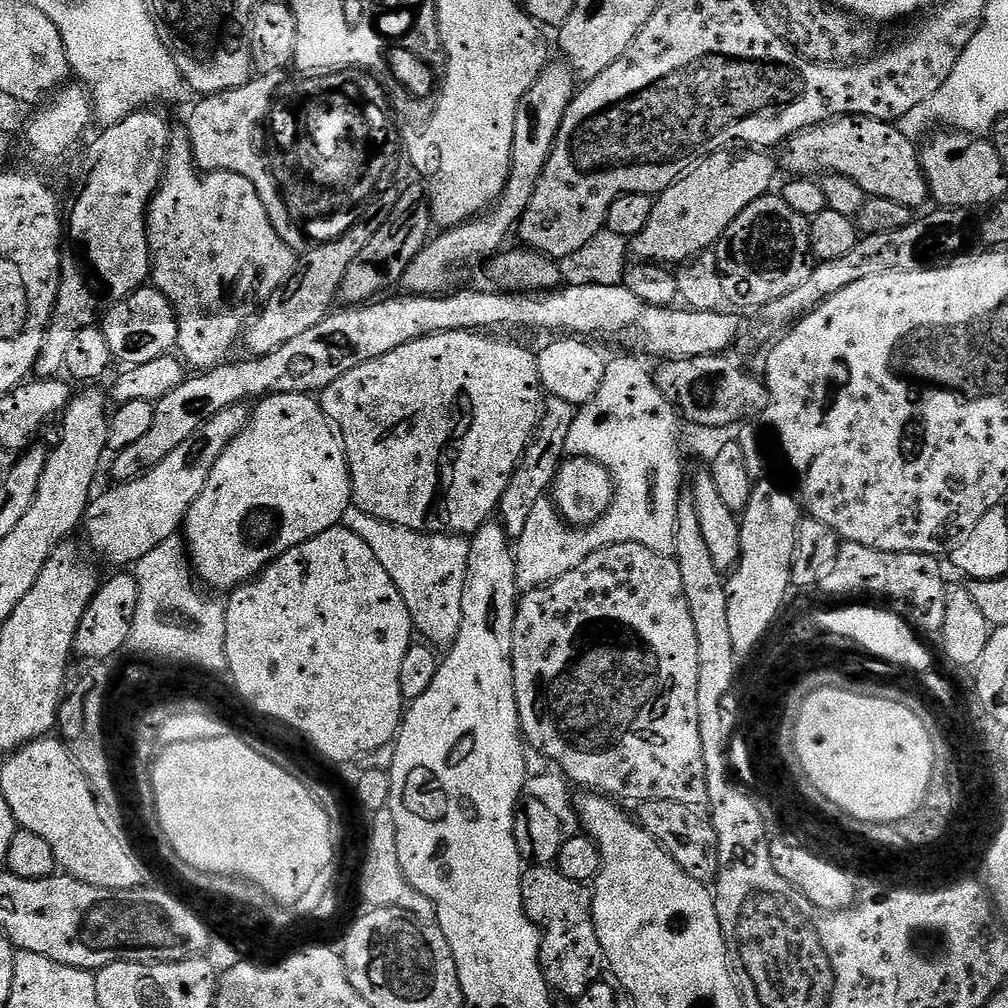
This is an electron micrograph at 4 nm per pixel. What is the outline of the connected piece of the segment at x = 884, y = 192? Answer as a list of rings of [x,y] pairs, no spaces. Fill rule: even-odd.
[[[841,116],[837,119],[830,120],[826,124],[821,124],[814,128],[806,128],[804,131],[798,133],[792,137],[791,140],[787,141],[786,147],[783,149],[784,152],[784,164],[792,171],[792,174],[799,174],[804,178],[816,178],[821,174],[832,173],[837,176],[845,176],[853,180],[858,186],[862,186],[862,190],[869,197],[880,197],[882,199],[890,199],[892,202],[901,203],[902,206],[906,206],[913,210],[919,210],[924,203],[929,203],[930,193],[928,191],[928,180],[924,176],[924,167],[920,164],[920,152],[918,148],[915,148],[913,137],[906,135],[906,133],[900,131],[899,127],[895,123],[887,120],[875,120],[869,116]]]

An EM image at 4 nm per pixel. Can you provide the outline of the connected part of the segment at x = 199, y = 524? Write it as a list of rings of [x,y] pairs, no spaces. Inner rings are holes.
[[[278,392],[264,396],[257,404],[260,405],[251,409],[248,425],[214,462],[202,494],[190,506],[182,525],[195,575],[209,589],[235,590],[247,584],[294,546],[337,527],[353,503],[352,475],[348,472],[344,445],[319,403],[302,392]]]

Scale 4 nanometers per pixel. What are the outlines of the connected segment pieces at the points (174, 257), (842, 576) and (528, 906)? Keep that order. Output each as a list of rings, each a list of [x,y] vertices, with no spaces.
[[[176,130],[172,133],[172,141],[168,144],[168,157],[164,163],[164,176],[160,180],[160,189],[148,204],[148,249],[152,255],[151,283],[170,302],[176,315],[178,334],[176,335],[175,351],[179,359],[189,369],[197,373],[209,372],[220,364],[229,363],[232,347],[238,344],[246,325],[255,317],[258,309],[270,299],[278,289],[296,272],[297,253],[293,252],[282,238],[278,238],[278,230],[270,222],[270,214],[266,214],[266,206],[262,206],[262,198],[258,198],[258,190],[250,182],[250,178],[242,178],[242,174],[233,172],[201,172],[196,167],[196,159],[192,156],[192,147],[187,131]]]
[[[844,542],[832,565],[820,576],[818,588],[832,596],[848,596],[851,592],[885,596],[897,604],[895,607],[913,629],[936,634],[939,633],[946,614],[946,577],[940,564],[937,557],[921,552],[883,552],[870,546]]]
[[[532,866],[525,871],[520,879],[522,886],[522,902],[524,912],[532,923],[540,929],[540,969],[546,978],[549,989],[564,998],[579,998],[586,994],[592,984],[601,979],[600,971],[605,971],[604,951],[598,942],[598,934],[592,917],[592,893],[587,887],[562,874],[555,866]]]

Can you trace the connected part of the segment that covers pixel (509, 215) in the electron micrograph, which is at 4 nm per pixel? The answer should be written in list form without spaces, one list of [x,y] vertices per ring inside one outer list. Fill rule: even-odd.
[[[552,62],[545,67],[544,73],[534,82],[534,86],[524,95],[518,106],[514,118],[512,165],[500,197],[479,216],[473,216],[457,228],[441,231],[437,240],[435,237],[424,245],[424,249],[412,259],[410,266],[404,271],[402,288],[405,293],[413,296],[438,296],[447,293],[453,287],[452,268],[472,264],[475,260],[487,261],[505,247],[504,239],[511,232],[513,235],[514,229],[524,216],[526,206],[530,206],[530,198],[534,198],[538,178],[542,178],[546,162],[554,150],[562,118],[578,91],[577,81],[567,63],[559,63]]]

